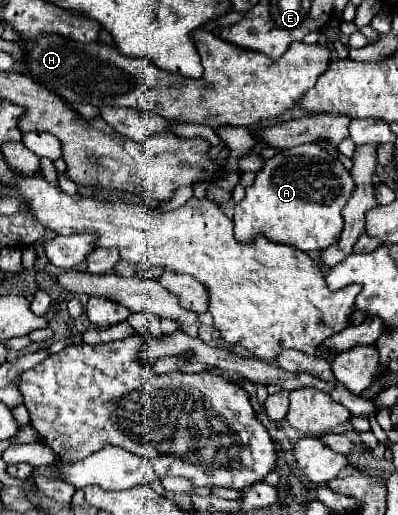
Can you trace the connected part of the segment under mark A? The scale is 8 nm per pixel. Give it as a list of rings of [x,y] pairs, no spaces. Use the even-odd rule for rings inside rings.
[[[300,144],[294,148],[280,150],[274,158],[264,162],[264,168],[256,172],[256,180],[252,186],[246,188],[246,196],[242,202],[236,204],[234,210],[234,234],[236,240],[248,242],[256,234],[264,234],[272,242],[290,244],[302,252],[320,252],[338,242],[342,230],[344,230],[344,218],[342,208],[350,200],[354,192],[354,180],[350,170],[344,168],[344,164],[330,156],[322,146],[318,144]]]

